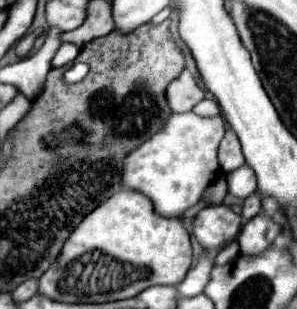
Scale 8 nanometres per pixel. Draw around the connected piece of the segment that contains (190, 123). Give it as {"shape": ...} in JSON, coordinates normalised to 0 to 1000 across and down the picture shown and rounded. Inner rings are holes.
{"shape":[[[582,359],[566,398],[512,450],[485,456],[418,515],[411,599],[498,631],[532,696],[606,702],[626,676],[653,670],[680,644],[687,612],[727,586],[727,560],[741,560],[727,489],[747,443],[747,372],[673,379],[646,359]]]}

